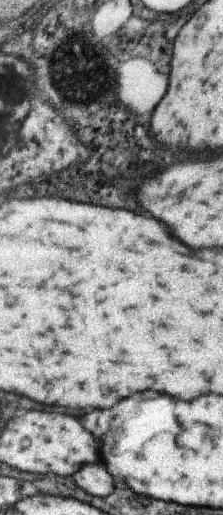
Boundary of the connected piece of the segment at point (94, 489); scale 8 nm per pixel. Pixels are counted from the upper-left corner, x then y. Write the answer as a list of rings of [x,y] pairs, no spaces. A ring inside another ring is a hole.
[[[105,464],[85,465],[73,478],[79,488],[100,499],[107,498],[116,489],[113,475]]]

